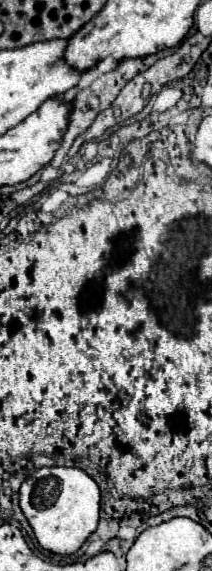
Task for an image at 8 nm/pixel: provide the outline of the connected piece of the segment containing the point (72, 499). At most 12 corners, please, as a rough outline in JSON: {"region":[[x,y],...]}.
{"region":[[76,467],[20,487],[38,543],[70,555],[94,533],[100,489]]}

